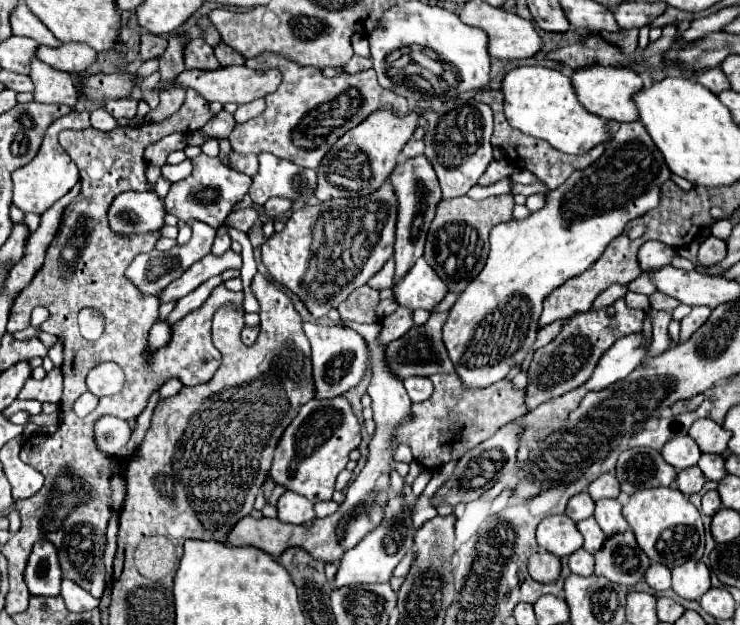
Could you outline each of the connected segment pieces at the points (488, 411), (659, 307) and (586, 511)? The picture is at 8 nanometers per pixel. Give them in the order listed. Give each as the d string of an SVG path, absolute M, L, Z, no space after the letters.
M455 373L431 375L429 379L435 385L433 395L427 401L413 403L411 419L399 423L395 429L395 441L409 445L413 459L425 469L435 471L449 461L457 461L465 451L491 437L503 423L529 413L525 391L515 389L511 379L503 379L483 391L463 391Z
M655 291L653 295L649 295L649 303L651 303L651 307L653 307L655 311L667 311L667 313L671 313L671 311L679 305L677 299L673 299L673 297L669 297L669 295L663 295L663 293L659 293L659 291Z
M579 493L579 495L569 499L567 515L577 523L577 521L583 521L583 519L591 517L593 515L593 507L595 507L595 501L589 497L589 493Z

